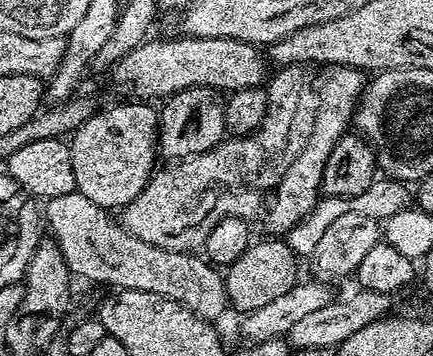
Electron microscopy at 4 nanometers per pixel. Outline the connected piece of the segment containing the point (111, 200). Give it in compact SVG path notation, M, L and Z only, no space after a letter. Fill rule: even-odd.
M133 103L137 105L113 105L110 109L94 112L71 134L73 150L73 166L75 167L76 192L87 195L91 203L100 209L120 210L130 205L148 185L155 172L153 160L159 157L159 113L149 103Z

